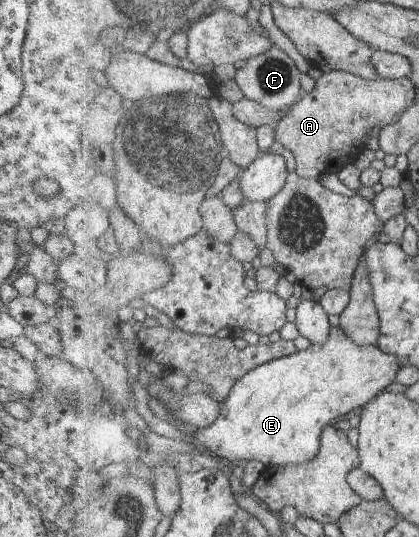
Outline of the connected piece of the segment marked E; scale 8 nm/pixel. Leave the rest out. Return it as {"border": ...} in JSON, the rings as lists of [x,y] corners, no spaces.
{"border":[[[340,326],[332,327],[331,337],[325,345],[319,345],[315,343],[309,347],[307,350],[299,350],[293,355],[287,357],[275,359],[267,364],[257,367],[255,370],[252,370],[250,373],[247,373],[244,377],[241,377],[225,401],[221,402],[221,411],[219,411],[219,417],[217,421],[211,426],[199,429],[192,429],[189,437],[192,439],[196,445],[200,444],[207,451],[214,453],[219,458],[225,458],[229,461],[259,461],[263,463],[266,468],[271,468],[275,466],[279,467],[289,467],[289,465],[301,465],[301,463],[309,463],[313,461],[317,455],[319,455],[321,447],[321,437],[323,431],[326,427],[329,426],[329,423],[333,423],[337,417],[341,415],[347,415],[351,413],[353,409],[361,407],[362,409],[369,404],[369,401],[372,401],[380,393],[381,389],[389,387],[391,383],[395,382],[396,373],[399,373],[399,359],[395,355],[389,355],[381,351],[378,346],[375,345],[357,345],[349,335],[345,335],[345,331],[341,329]]]}

